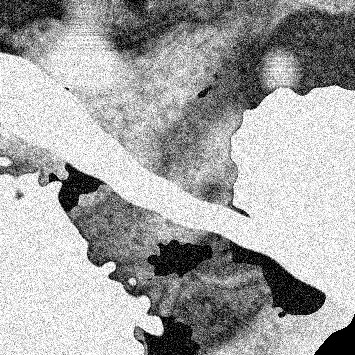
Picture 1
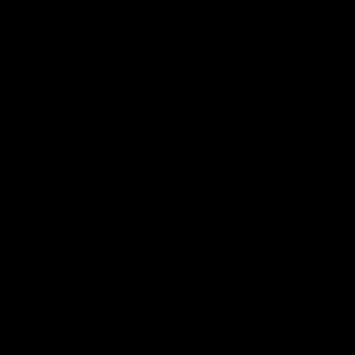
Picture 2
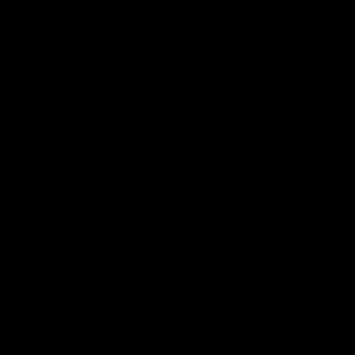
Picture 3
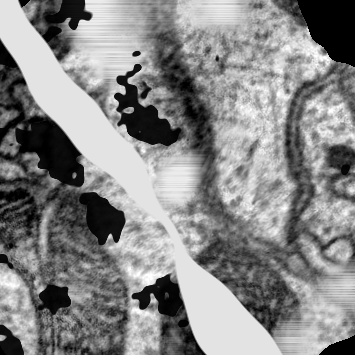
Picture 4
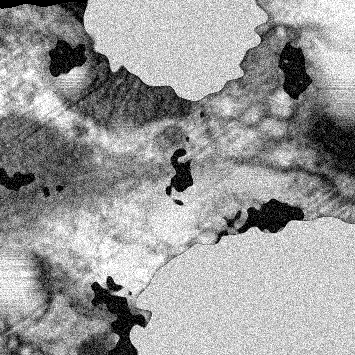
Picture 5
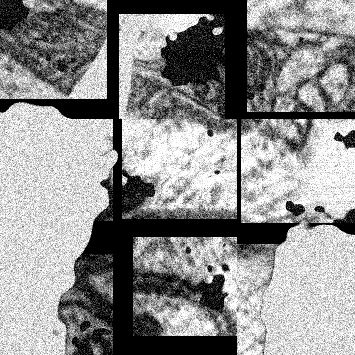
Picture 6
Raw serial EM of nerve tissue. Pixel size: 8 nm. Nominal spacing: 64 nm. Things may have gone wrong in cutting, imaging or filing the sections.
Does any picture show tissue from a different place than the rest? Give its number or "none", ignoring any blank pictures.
none

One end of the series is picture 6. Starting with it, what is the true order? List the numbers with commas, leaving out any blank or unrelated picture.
6, 4, 1, 5

